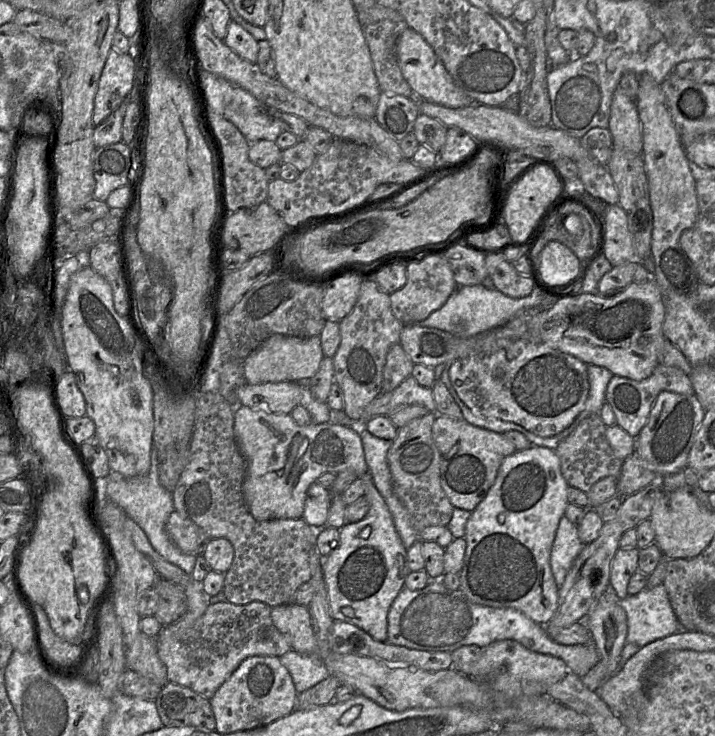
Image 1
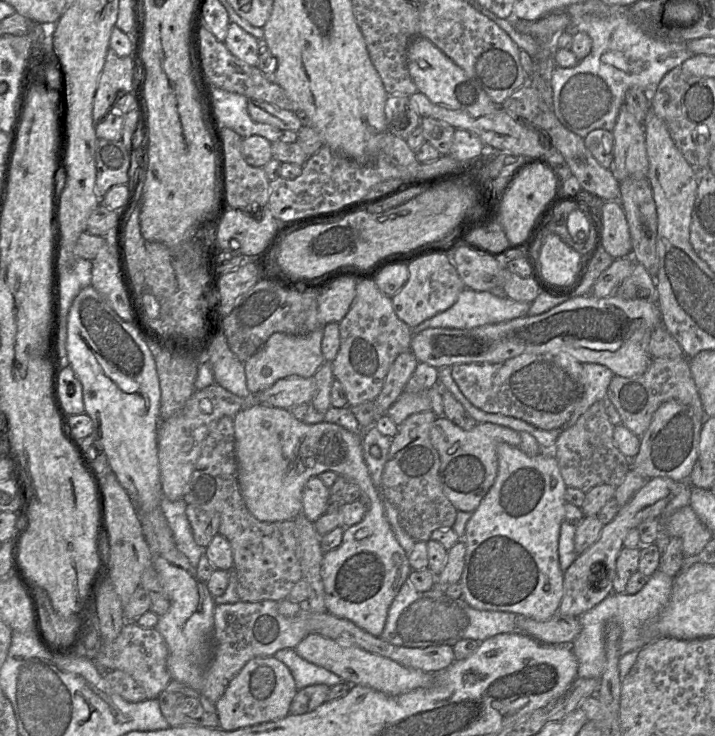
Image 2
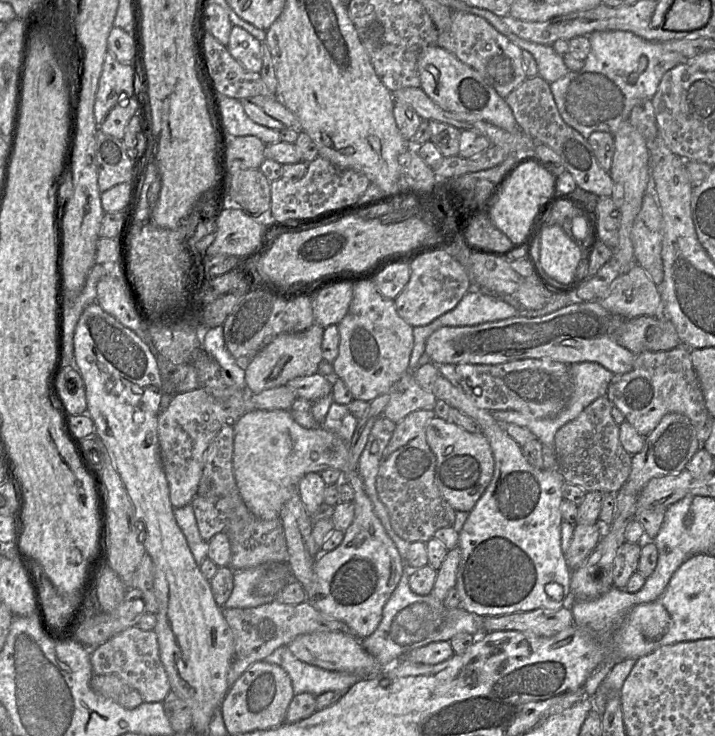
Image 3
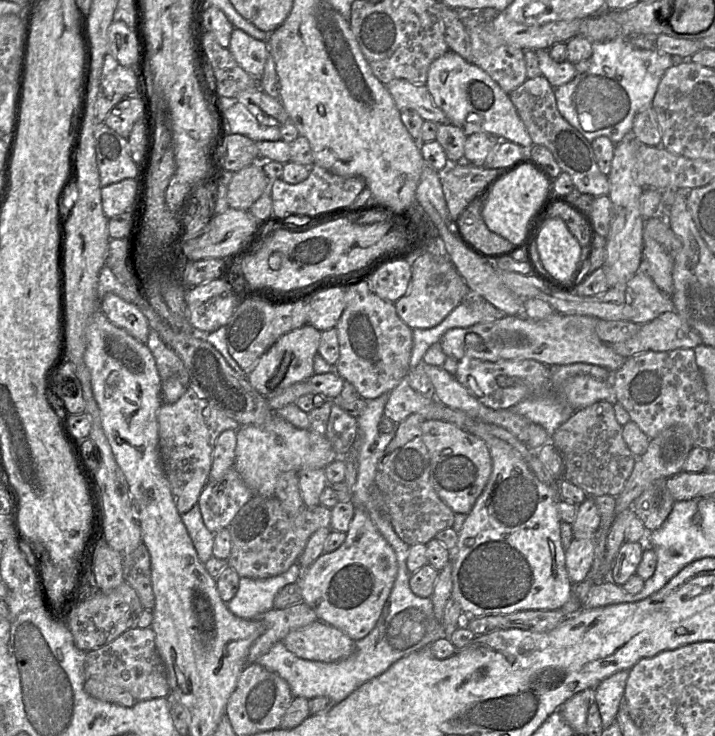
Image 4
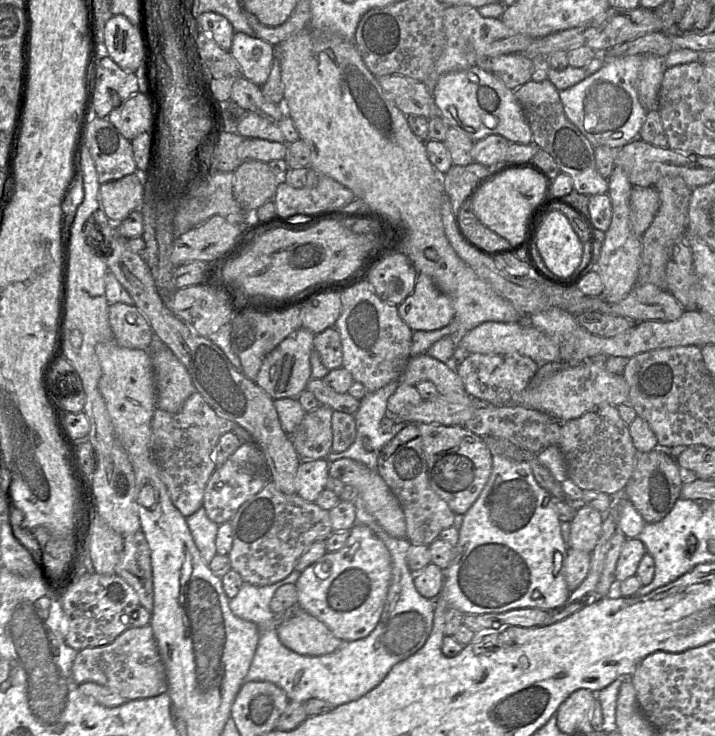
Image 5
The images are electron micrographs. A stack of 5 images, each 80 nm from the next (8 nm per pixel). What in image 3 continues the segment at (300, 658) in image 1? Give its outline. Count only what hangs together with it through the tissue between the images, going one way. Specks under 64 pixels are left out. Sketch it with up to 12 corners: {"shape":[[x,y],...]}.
{"shape":[[288,646],[264,659],[289,675],[294,694],[346,693],[361,680],[297,659]]}

